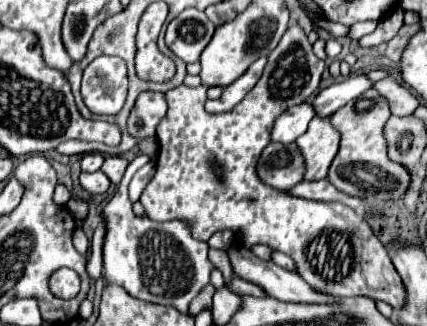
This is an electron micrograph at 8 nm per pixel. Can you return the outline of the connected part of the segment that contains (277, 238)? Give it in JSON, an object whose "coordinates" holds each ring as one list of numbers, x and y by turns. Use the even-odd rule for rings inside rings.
{"coordinates":[[289,26,289,30,283,34,279,46,269,54,269,62,263,70,263,76,255,84,255,88,231,110,223,114,207,114,203,110,205,104,205,88,187,88,177,86,169,90,167,104,169,110,165,118,157,126,157,140,159,140,159,158,157,158,157,170,147,188,141,194,141,204,145,208,147,218,155,222,169,222,169,220,183,220,191,226,191,236,195,240,207,242,217,230,231,228,235,234,243,232,243,244,251,248,253,244,265,244,273,250,279,250,293,258,295,268,299,276,317,292,345,298,345,296,367,296,373,300,383,300,391,304,395,310,403,304,403,282,393,268,393,262,389,260,383,244,373,234,369,224,359,216,355,210,351,210,345,204,339,202,313,202,305,198,287,196,285,192,271,190,269,186,263,186,255,174,255,162,259,160,259,154,263,152,263,146,269,144,269,130,271,122,283,110,287,110,293,104,305,102,319,86,321,74,323,74,325,62,319,60,313,54,313,48,305,36,305,32,299,26],[211,162,217,162,223,170,223,180,217,180],[315,240,315,258,309,256,311,242]]}

